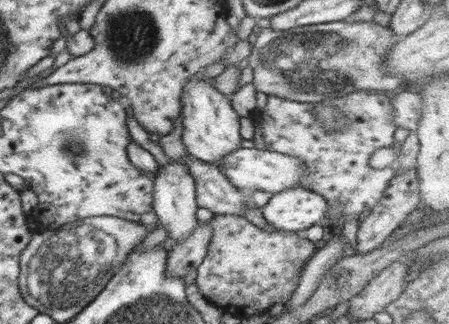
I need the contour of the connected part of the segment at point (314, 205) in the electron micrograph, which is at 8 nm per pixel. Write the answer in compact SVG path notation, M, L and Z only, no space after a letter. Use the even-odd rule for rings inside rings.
M307 189L275 193L261 209L264 219L276 230L298 233L318 224L329 211L327 199Z

